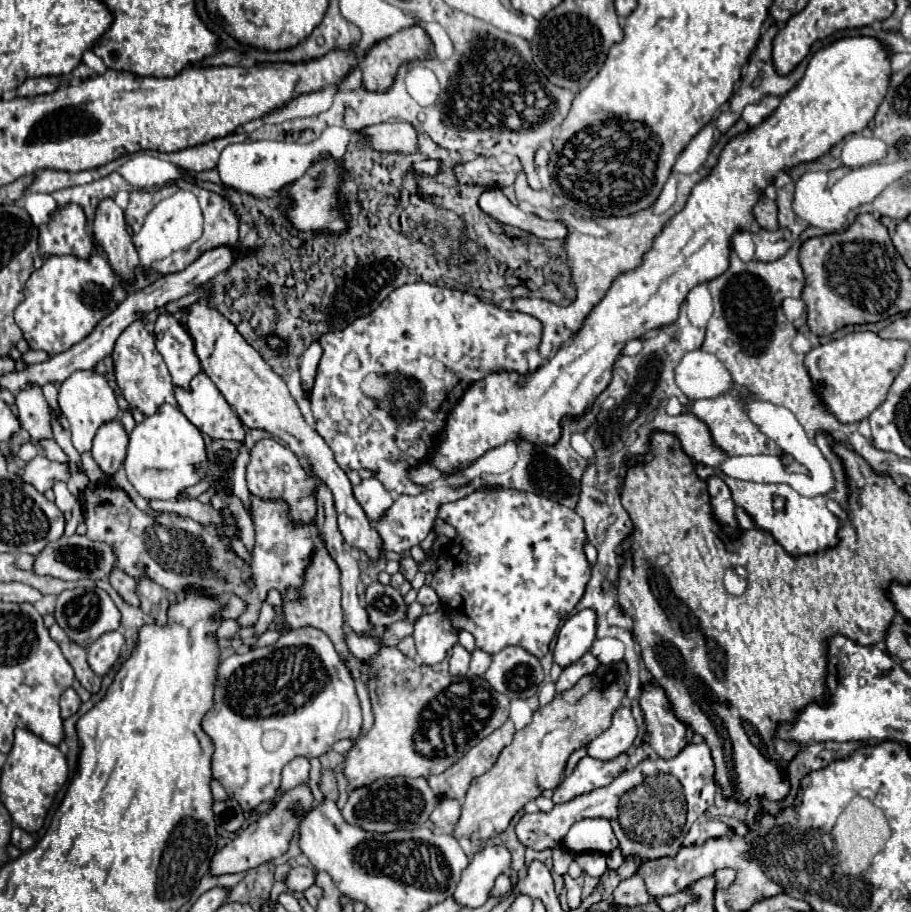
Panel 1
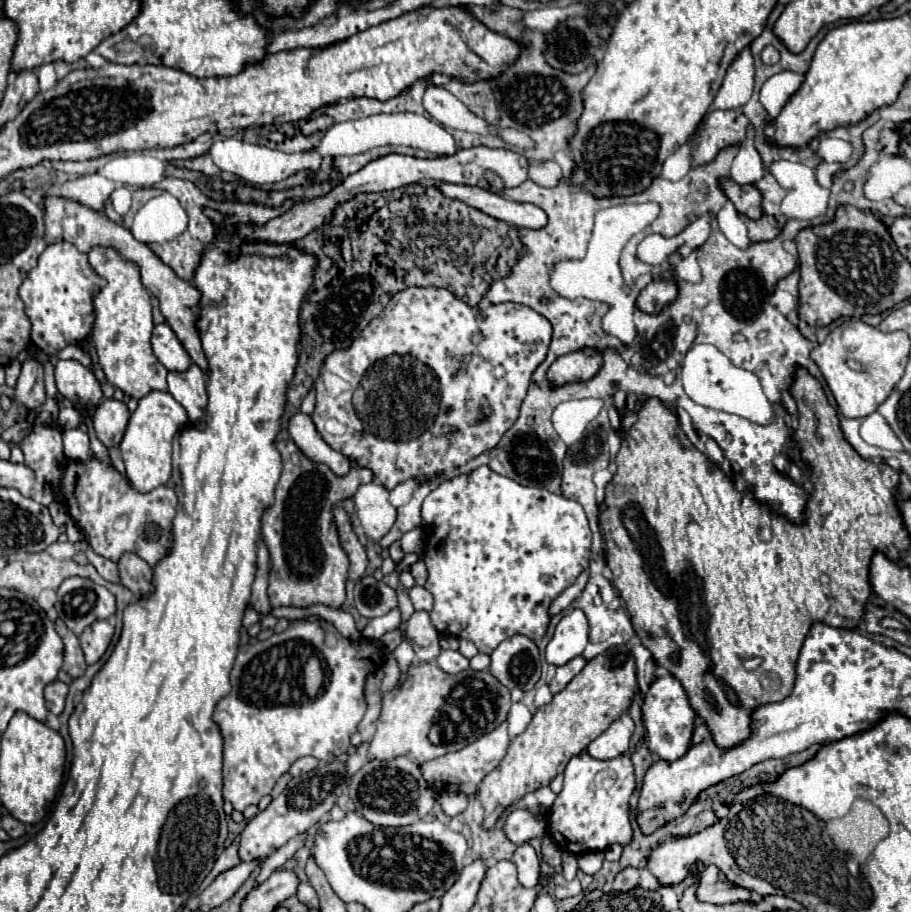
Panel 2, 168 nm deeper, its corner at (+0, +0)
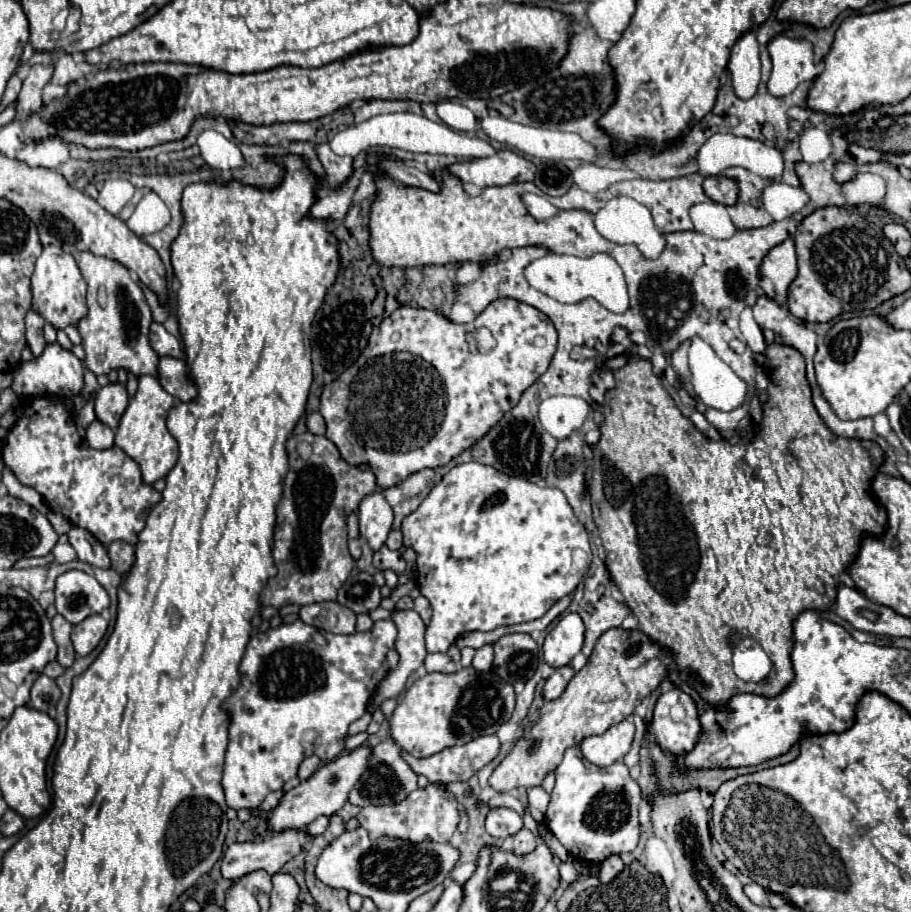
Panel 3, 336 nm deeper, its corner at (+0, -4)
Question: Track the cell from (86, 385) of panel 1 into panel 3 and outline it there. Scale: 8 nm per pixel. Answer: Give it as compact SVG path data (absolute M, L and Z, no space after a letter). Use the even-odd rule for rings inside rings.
M58 342L46 344L44 352L28 362L22 362L14 370L14 382L12 390L18 396L58 396L58 394L80 394L84 386L84 370L82 362L66 348L62 348Z

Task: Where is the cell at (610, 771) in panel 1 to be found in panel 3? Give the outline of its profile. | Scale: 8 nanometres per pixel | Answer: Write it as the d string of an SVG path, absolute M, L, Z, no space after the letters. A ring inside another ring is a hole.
M574 746L568 748L564 760L554 770L556 784L546 810L546 826L558 842L582 862L600 864L610 854L632 852L638 844L638 806L642 800L638 782L630 776L624 762L608 768L590 764Z

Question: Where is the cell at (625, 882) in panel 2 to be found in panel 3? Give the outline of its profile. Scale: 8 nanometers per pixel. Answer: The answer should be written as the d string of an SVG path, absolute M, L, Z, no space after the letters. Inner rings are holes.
M612 854L608 856L602 864L600 864L600 872L598 872L598 878L602 884L608 884L612 878L616 878L616 874L620 874L620 870L624 868L624 862L620 856Z

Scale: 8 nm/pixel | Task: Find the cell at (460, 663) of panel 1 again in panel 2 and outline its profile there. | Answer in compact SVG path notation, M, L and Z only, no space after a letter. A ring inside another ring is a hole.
M442 650L438 656L438 666L446 674L458 674L468 668L468 658L464 658L460 652L454 652L454 650Z

